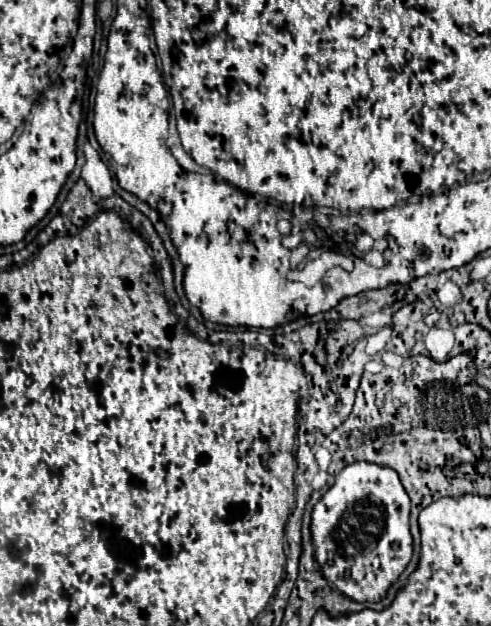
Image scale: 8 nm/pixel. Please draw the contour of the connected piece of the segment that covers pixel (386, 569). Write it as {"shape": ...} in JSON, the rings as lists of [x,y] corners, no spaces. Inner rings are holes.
{"shape":[[[354,462],[348,464],[338,476],[334,486],[322,496],[312,512],[312,536],[314,552],[326,580],[344,596],[356,602],[380,602],[392,582],[404,572],[412,558],[412,536],[410,536],[410,498],[390,466]]]}

